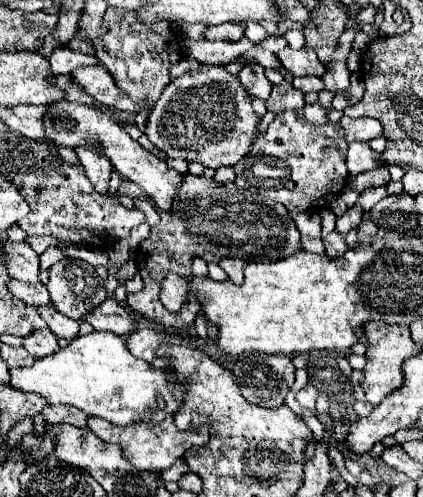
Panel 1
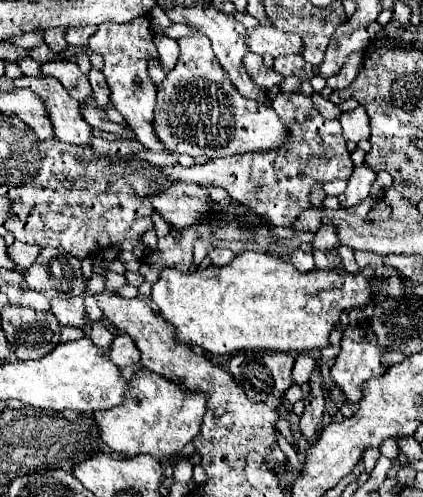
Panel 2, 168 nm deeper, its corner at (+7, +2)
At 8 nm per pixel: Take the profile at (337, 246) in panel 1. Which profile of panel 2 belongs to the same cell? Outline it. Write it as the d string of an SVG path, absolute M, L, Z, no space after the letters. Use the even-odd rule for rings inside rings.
M336 250L314 252L314 260L316 260L316 268L342 268L342 260Z

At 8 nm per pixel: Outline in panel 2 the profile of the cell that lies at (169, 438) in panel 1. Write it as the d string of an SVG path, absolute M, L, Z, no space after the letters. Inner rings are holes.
M140 368L128 382L124 402L112 410L94 412L94 420L100 426L102 440L124 456L148 454L158 460L180 452L188 442L200 434L202 416L206 412L206 394L194 394L182 386L168 382L164 376L154 374L148 368Z

